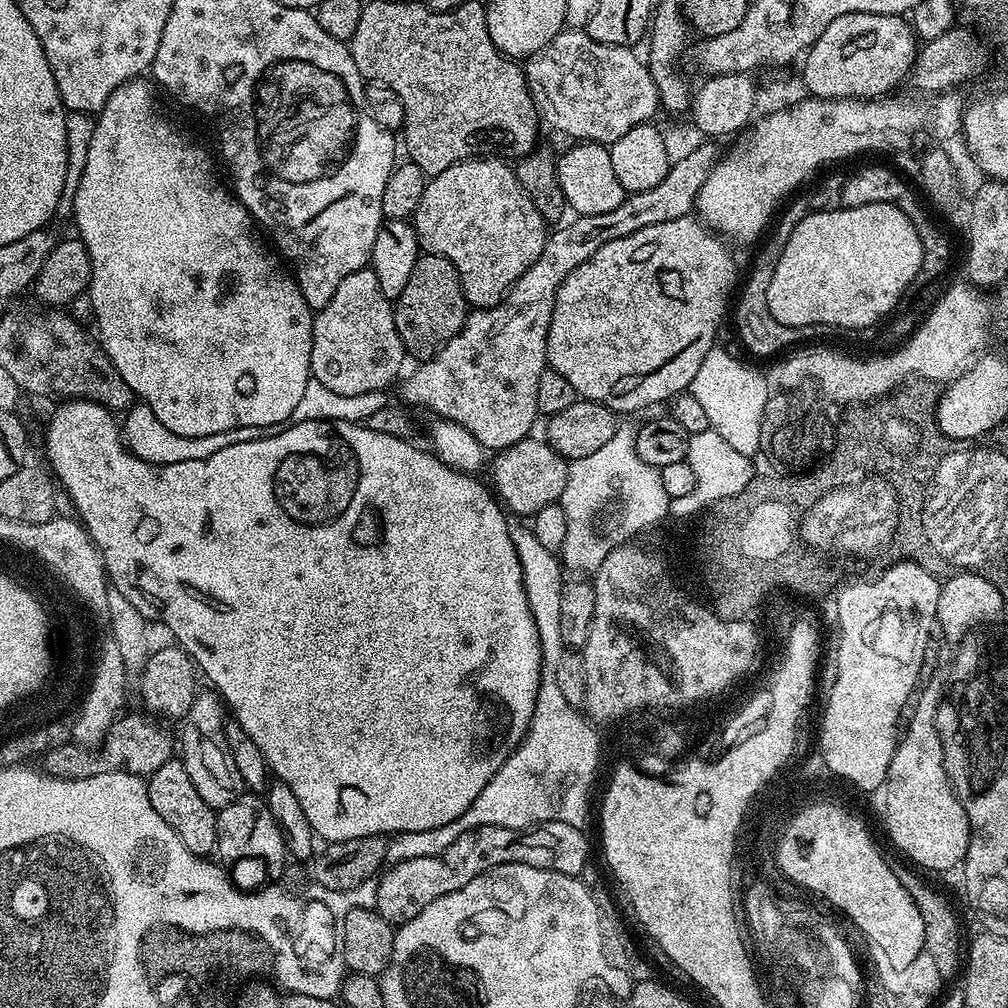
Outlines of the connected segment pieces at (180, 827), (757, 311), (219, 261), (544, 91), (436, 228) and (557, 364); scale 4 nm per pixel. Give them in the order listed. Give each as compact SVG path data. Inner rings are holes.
M173 758L158 766L152 775L147 777L150 806L162 814L164 821L182 838L186 850L195 856L208 858L216 852L216 812L206 802L202 802L202 794L194 790L194 782L190 782L190 774L186 774L184 761Z
M812 192L809 196L799 196L797 195L779 213L778 219L771 225L766 239L759 245L759 247L761 246L760 253L752 260L752 269L748 272L748 281L745 282L744 289L740 292L740 297L738 297L738 292L734 300L736 332L740 335L740 340L744 343L745 350L753 352L756 356L772 356L775 352L780 351L780 353L783 353L793 346L800 346L805 342L811 341L808 339L814 334L812 328L795 328L778 322L774 318L774 314L770 314L770 306L766 302L766 290L770 286L770 278L774 278L774 266L778 266L778 258L782 258L782 250L786 250L786 242L790 242L790 234L794 234L794 230L798 226L798 222L802 222L802 218L806 218L812 212L825 211L829 207L828 196L824 192ZM783 348L788 349L783 350Z
M137 78L127 80L118 86L118 90L114 90L114 94L110 94L106 106L95 117L94 138L90 138L90 150L86 154L86 170L82 170L82 178L70 196L72 216L76 219L75 235L90 254L90 297L92 316L100 331L99 343L110 362L114 362L118 374L126 378L126 386L130 386L133 397L148 404L150 410L154 410L158 422L174 430L174 434L205 436L242 426L283 425L291 421L295 417L292 415L295 412L297 415L303 405L306 382L312 375L313 309L302 298L299 284L287 271L284 273L276 265L277 257L271 251L268 253L263 242L256 237L257 229L251 214L244 209L244 203L236 197L233 189L220 181L211 154L202 145L195 144L174 121L164 117L164 112L156 101L155 91L157 89L147 79Z
M561 30L541 52L526 60L526 75L530 81L532 100L541 121L550 129L564 132L576 142L610 146L634 126L647 124L653 119L660 104L660 95L647 63L635 56L632 48L603 44L590 38L584 30Z
M466 158L431 177L414 217L421 249L446 258L458 270L464 299L473 309L500 303L550 239L549 225L524 191L521 177L503 159L483 159Z
M686 215L670 222L658 222L658 226L646 226L638 230L638 234L630 234L626 238L614 238L614 242L606 242L602 250L594 250L594 254L590 254L590 258L586 258L586 262L582 262L582 266L578 266L578 270L574 270L574 274L570 274L570 278L566 278L566 282L562 282L558 290L554 314L548 327L547 367L562 374L562 378L566 378L570 386L574 386L577 397L593 400L617 414L640 412L651 404L660 404L668 399L671 401L685 390L691 389L694 374L698 374L698 366L702 366L706 354L717 343L716 331L724 320L724 311L727 308L729 311L730 308L732 283L736 280L736 264L732 261L727 247L729 245L711 228L699 219Z

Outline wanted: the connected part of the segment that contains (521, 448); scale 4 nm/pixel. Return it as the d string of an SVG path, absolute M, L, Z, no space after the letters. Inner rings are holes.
M543 439L519 440L514 442L514 446L499 449L495 456L490 484L499 503L513 517L531 518L538 510L542 510L542 506L557 503L562 490L566 490L569 461L555 452Z

